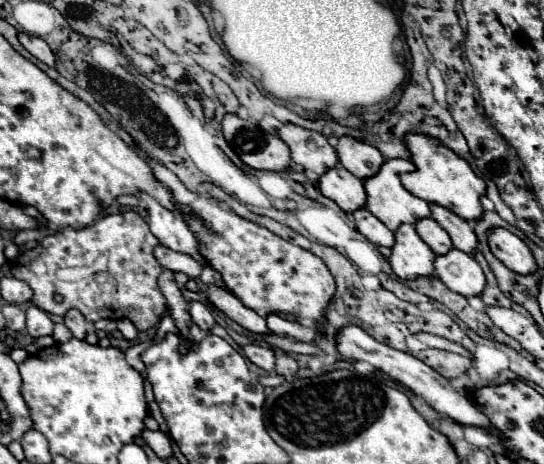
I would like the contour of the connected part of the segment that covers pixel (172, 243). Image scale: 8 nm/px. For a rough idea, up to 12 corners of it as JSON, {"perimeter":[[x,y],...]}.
{"perimeter":[[148,193],[148,225],[154,237],[172,251],[192,255],[206,265],[198,239],[176,213]]}

